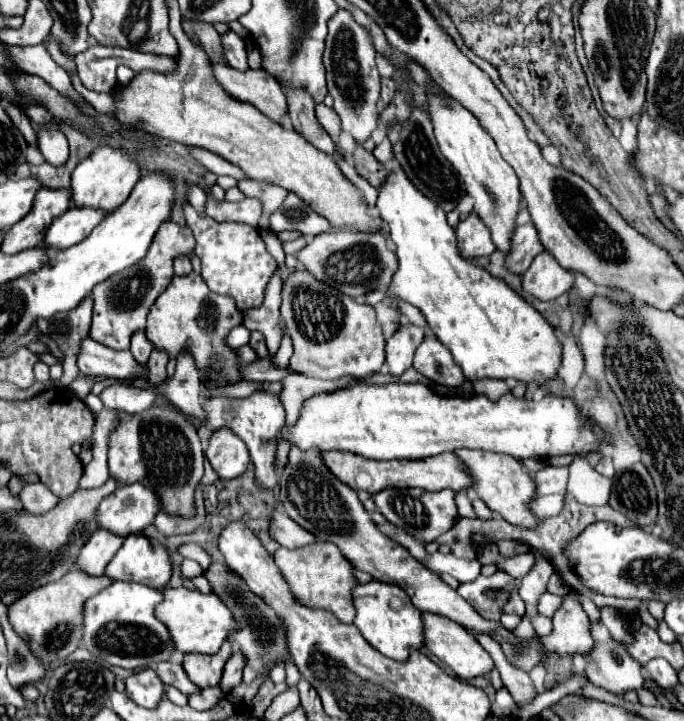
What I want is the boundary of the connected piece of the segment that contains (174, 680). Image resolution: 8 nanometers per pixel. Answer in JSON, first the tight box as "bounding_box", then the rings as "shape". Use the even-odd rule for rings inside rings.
{"bounding_box":[156,659,200,695],"shape":[[[170,659],[170,661],[160,663],[160,665],[156,667],[156,671],[158,671],[158,677],[160,677],[166,685],[172,685],[172,687],[180,689],[180,691],[186,693],[186,695],[194,695],[194,693],[200,691],[200,687],[198,687],[198,685],[192,685],[192,681],[188,679],[188,675],[184,673],[182,663],[176,663],[176,661]]]}

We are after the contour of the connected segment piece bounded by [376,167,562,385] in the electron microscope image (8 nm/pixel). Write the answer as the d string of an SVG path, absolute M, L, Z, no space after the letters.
M404 169L390 171L384 183L378 189L376 207L380 209L382 221L388 225L388 235L396 247L398 271L394 273L388 295L400 297L414 307L418 307L434 335L440 343L452 353L456 365L462 369L468 381L476 379L516 379L522 383L532 383L540 375L542 381L552 381L562 367L562 341L558 339L558 331L550 325L528 301L524 301L516 291L512 291L502 279L492 277L486 269L476 263L462 259L456 249L454 229L446 223L446 213L432 203L432 199L424 197L408 177L404 177Z

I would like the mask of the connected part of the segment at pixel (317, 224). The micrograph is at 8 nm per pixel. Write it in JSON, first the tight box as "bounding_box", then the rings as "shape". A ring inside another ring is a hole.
{"bounding_box":[270,195,332,237],"shape":[[[288,195],[284,203],[280,205],[280,209],[272,213],[270,227],[276,233],[288,229],[288,231],[298,231],[306,237],[314,237],[318,233],[332,231],[330,221],[326,217],[320,217],[306,201],[300,201],[300,197],[296,195]]]}

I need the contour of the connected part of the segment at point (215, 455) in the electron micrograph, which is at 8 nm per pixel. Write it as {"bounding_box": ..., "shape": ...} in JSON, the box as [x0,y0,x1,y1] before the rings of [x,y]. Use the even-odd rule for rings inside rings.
{"bounding_box":[204,429,250,479],"shape":[[[230,429],[214,431],[204,453],[220,479],[240,477],[240,473],[244,473],[250,463],[248,447]]]}

